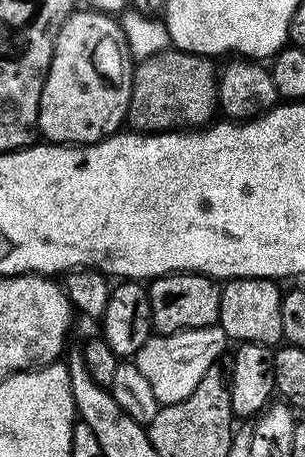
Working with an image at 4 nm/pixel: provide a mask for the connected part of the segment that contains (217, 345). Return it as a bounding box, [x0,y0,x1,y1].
[135,324,226,405]

